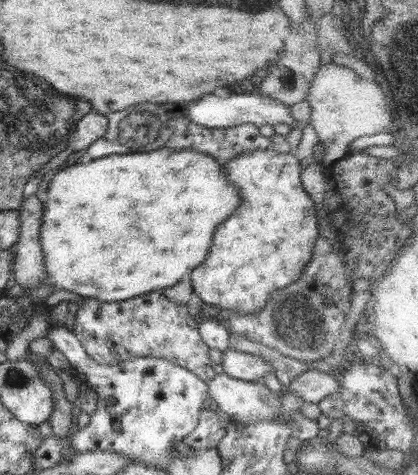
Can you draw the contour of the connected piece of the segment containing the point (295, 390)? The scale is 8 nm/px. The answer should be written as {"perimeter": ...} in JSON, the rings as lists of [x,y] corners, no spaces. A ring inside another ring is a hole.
{"perimeter":[[[315,369],[306,371],[299,376],[294,377],[285,391],[292,392],[298,400],[304,402],[318,402],[338,391],[338,376],[337,372],[321,373]]]}

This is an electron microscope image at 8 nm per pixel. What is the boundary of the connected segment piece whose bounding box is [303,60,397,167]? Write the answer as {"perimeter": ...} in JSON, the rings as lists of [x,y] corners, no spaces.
{"perimeter":[[[333,60],[314,69],[303,101],[311,110],[308,123],[316,132],[318,142],[323,145],[322,164],[325,167],[348,154],[348,144],[355,138],[397,131],[395,118],[391,120],[392,111],[387,107],[385,96],[377,83],[369,82]]]}

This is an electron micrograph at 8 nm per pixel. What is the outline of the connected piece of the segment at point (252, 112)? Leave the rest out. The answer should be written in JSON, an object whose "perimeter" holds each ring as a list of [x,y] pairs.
{"perimeter":[[[256,91],[248,94],[231,92],[231,96],[225,96],[225,98],[217,98],[217,96],[209,94],[209,96],[199,98],[191,106],[184,106],[184,108],[187,108],[184,116],[189,122],[205,128],[229,128],[247,123],[254,124],[257,127],[263,126],[263,124],[270,124],[271,126],[274,124],[286,124],[291,129],[293,127],[303,128],[306,125],[299,125],[296,120],[293,120],[288,113],[289,108],[277,103],[277,100],[262,96]]]}

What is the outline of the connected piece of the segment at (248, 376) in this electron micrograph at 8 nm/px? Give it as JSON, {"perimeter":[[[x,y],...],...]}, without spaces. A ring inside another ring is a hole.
{"perimeter":[[[227,348],[221,354],[221,368],[226,376],[237,380],[261,382],[272,368],[260,356],[252,356],[245,352]]]}

